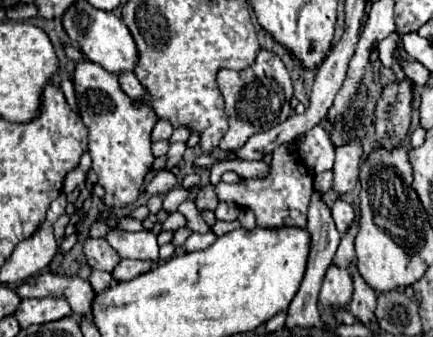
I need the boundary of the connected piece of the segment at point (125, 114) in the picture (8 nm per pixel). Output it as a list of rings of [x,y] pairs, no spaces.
[[[88,59],[78,63],[74,71],[74,91],[80,105],[80,117],[88,129],[92,169],[98,175],[98,183],[106,191],[104,205],[108,209],[128,207],[138,199],[144,177],[154,161],[150,149],[150,131],[158,121],[156,113],[150,107],[134,107],[132,99],[120,91],[116,75]]]

